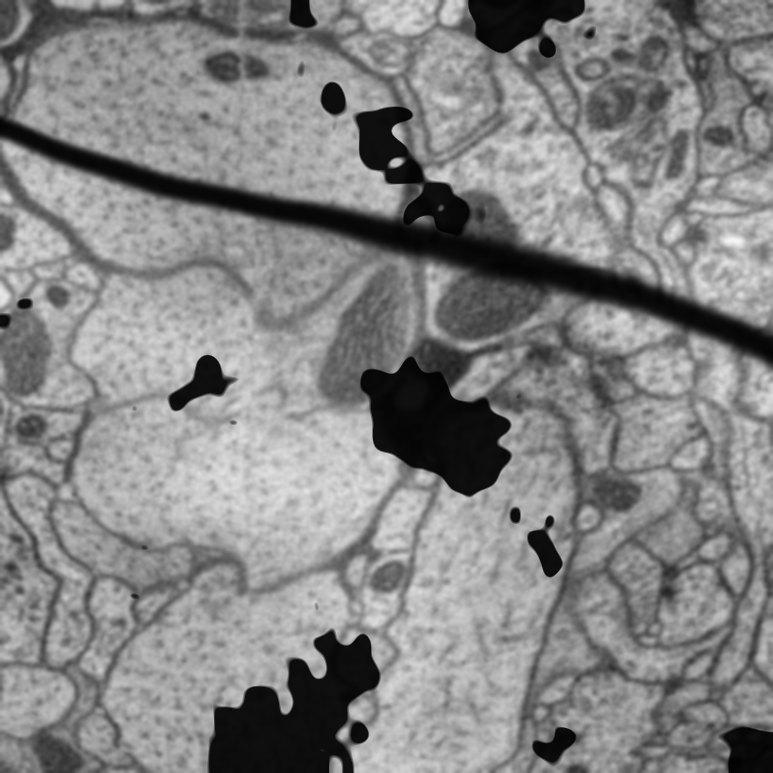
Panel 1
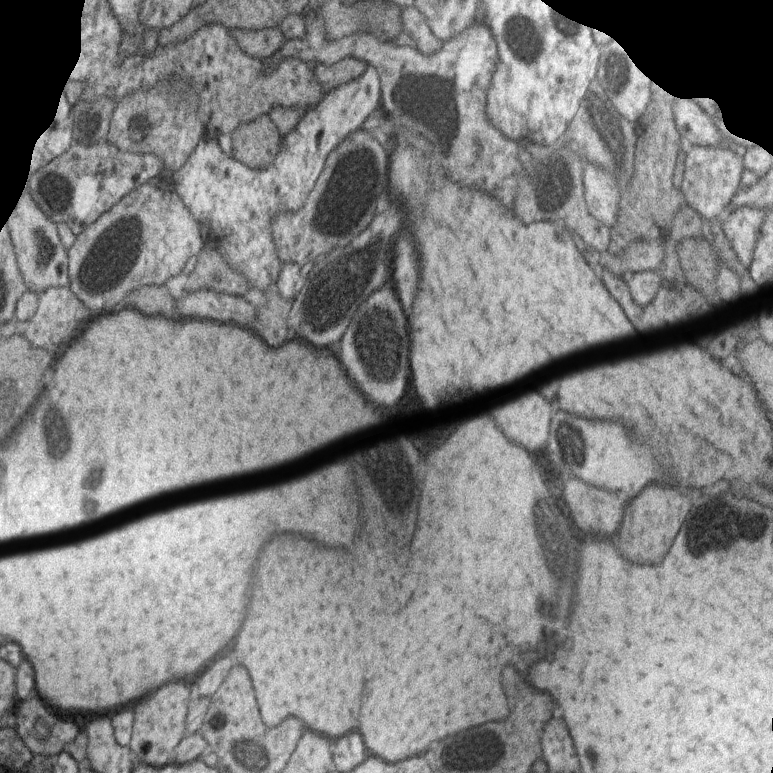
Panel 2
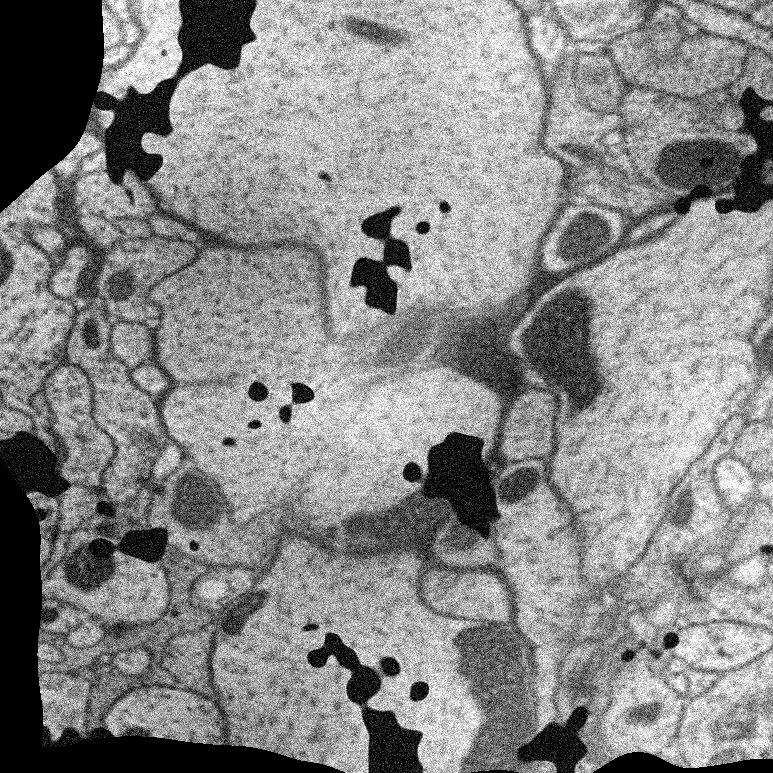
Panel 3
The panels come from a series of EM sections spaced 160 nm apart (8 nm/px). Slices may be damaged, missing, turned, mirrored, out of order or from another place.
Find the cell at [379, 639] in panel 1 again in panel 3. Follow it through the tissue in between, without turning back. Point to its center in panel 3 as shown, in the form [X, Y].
[483, 596]

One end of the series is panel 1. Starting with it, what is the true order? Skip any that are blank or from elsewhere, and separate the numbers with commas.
1, 2, 3

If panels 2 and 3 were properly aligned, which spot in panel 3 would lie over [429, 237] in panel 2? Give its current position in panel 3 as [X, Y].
[686, 258]

